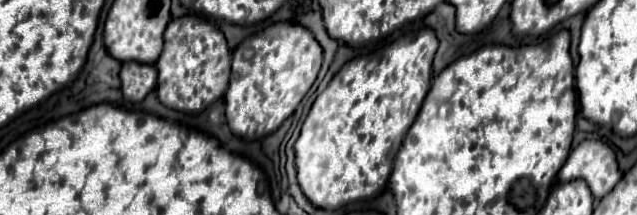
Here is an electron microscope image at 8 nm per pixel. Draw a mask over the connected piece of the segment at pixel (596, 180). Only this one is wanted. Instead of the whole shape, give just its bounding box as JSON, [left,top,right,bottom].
[559,141,621,199]

